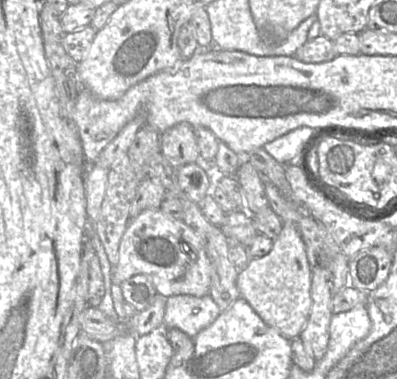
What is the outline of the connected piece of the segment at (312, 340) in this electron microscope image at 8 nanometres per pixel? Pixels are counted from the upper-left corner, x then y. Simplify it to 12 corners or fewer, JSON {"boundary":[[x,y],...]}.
{"boundary":[[311,271],[312,306],[299,334],[306,353],[325,355],[332,318],[329,271]]}

